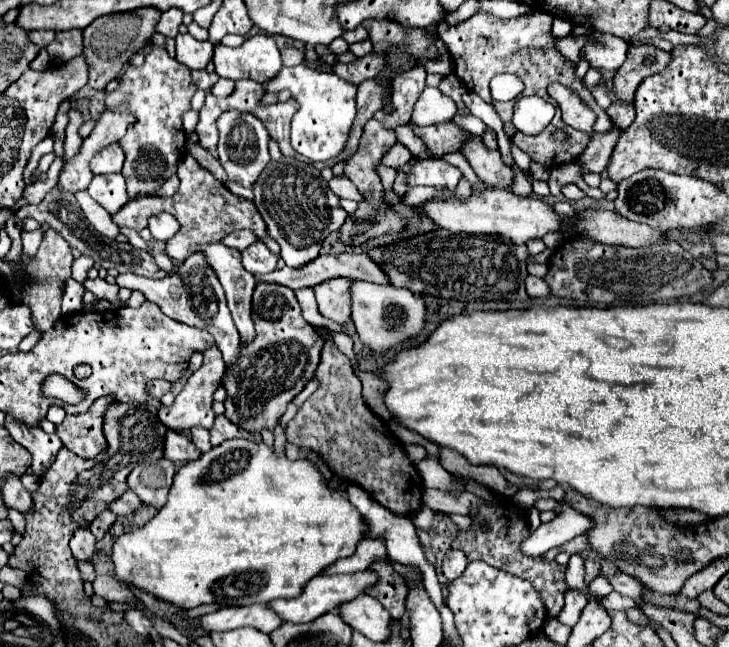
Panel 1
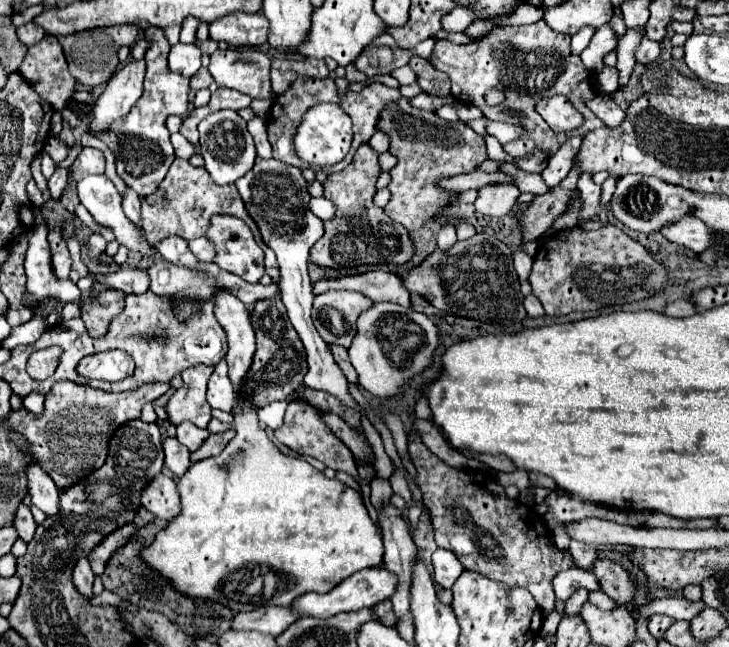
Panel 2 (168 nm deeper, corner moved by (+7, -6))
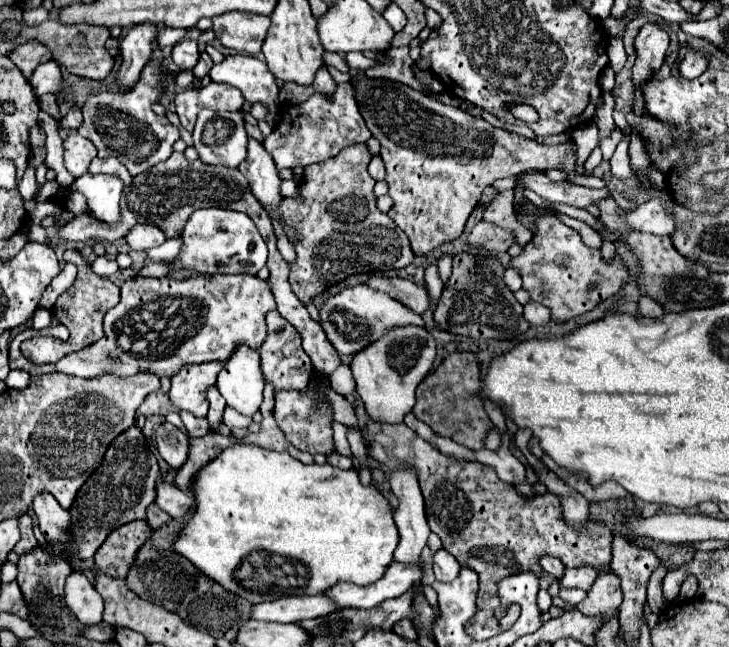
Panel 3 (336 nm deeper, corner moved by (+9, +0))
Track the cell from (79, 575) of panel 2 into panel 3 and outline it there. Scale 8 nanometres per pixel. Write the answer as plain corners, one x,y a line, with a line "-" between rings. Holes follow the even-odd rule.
71,572
67,576
65,604
83,626
95,626
101,622
103,600
81,572

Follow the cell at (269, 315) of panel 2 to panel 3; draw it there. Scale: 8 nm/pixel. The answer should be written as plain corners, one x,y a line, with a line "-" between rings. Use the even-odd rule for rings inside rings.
277,310
269,312
269,316
267,316
267,338
261,344
259,354
261,354
263,376
265,376
265,380
269,380
275,386
275,390
307,386
307,380
311,374
311,360
305,354
305,350
301,348
301,334
289,322
285,322

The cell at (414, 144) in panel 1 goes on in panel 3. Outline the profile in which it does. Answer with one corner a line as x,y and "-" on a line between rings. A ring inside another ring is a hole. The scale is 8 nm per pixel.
373,156
373,158
371,158
369,174
371,174
371,176
373,176
373,180
377,180
377,182
385,178
385,166
383,166
383,162
379,160
379,156

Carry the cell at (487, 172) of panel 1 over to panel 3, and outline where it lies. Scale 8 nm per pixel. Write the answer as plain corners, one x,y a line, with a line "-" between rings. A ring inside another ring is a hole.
505,190
495,200
491,200
483,212
483,220
493,222
499,228
511,232
515,236
515,244
519,244
519,246
525,246
533,236
531,230
527,226
523,226
515,216
513,190

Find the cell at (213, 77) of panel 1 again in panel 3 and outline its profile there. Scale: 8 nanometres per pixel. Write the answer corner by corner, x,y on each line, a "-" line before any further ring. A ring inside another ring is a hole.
203,50
203,52
201,52
201,58
199,58
199,62
197,62
197,66
193,68
193,74
195,74
197,78
203,78
203,76
209,74
211,66
213,66
213,60
211,60
209,54

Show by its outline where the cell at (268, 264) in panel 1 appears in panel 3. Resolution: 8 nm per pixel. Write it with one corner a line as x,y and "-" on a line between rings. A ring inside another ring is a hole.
201,208
185,222
179,234
183,246
177,258
171,260
175,268
195,270
203,274
257,274
267,262
267,248
257,232
253,220
243,212
225,208

